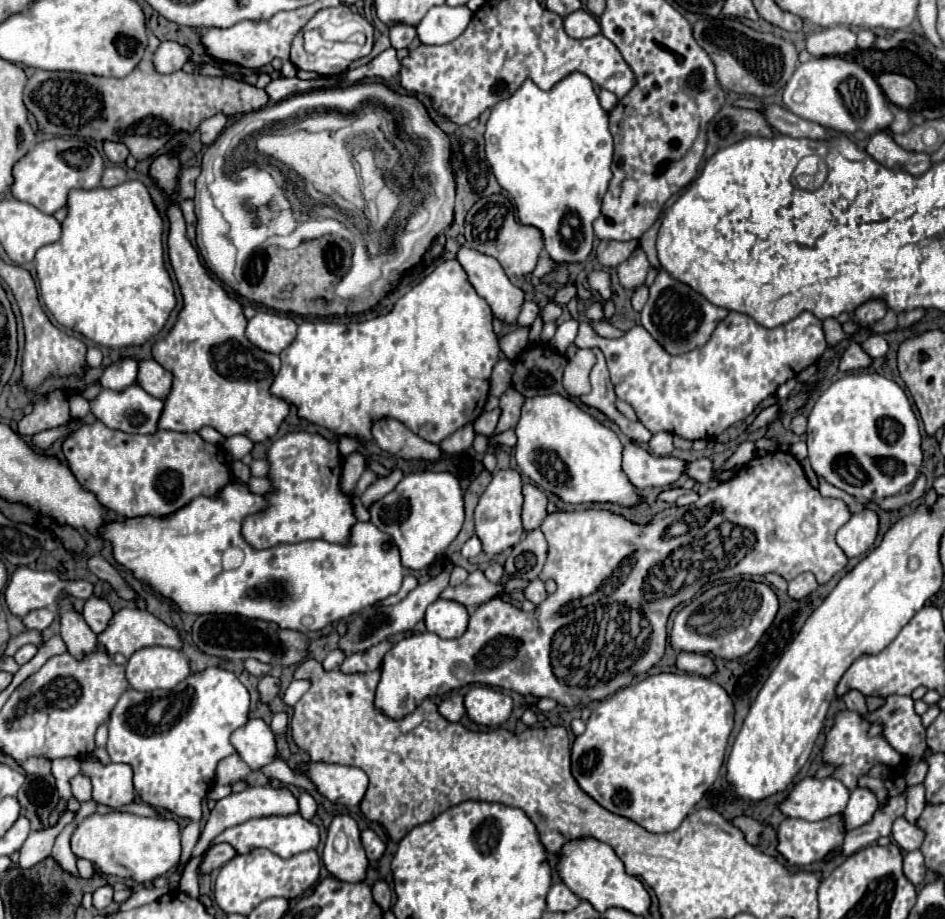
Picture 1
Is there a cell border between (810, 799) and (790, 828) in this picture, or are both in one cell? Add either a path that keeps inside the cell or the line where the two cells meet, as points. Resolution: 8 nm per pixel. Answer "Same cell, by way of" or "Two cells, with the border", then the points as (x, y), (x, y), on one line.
Two cells, with the border (786, 817), (815, 822), (824, 820), (824, 818), (834, 814), (842, 814)

